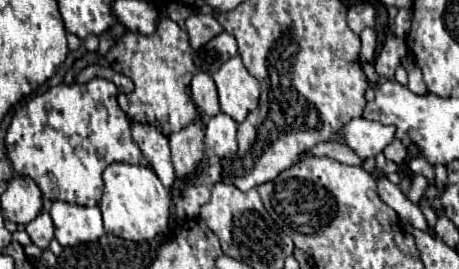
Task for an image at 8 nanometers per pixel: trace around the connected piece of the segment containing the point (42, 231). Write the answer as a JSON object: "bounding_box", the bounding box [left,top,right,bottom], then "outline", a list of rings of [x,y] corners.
{"bounding_box":[26,210,54,248],"outline":[[[44,210],[36,220],[32,220],[28,226],[26,226],[26,232],[28,236],[32,238],[32,242],[38,246],[38,248],[48,248],[50,240],[54,238],[54,224],[48,216],[48,210]]]}

